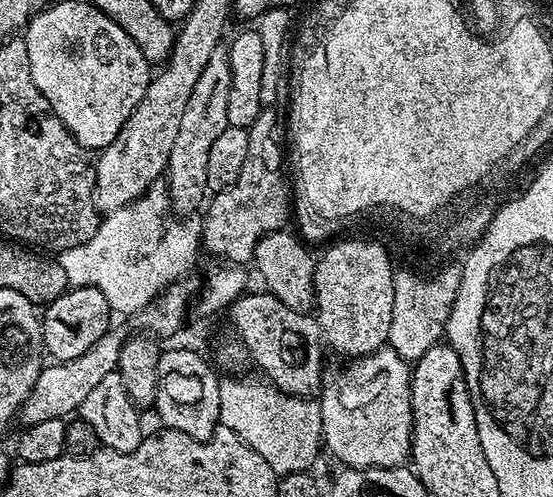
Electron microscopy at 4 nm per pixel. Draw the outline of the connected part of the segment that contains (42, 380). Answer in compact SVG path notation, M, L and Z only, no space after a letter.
M111 329L104 333L104 337L100 337L100 341L96 341L96 345L92 345L92 349L88 349L88 353L80 353L80 357L67 363L55 362L48 364L50 365L48 367L43 366L28 397L21 403L16 416L17 424L31 427L41 421L73 416L88 393L91 393L108 373L117 371L123 342L124 335L121 335L117 329Z

